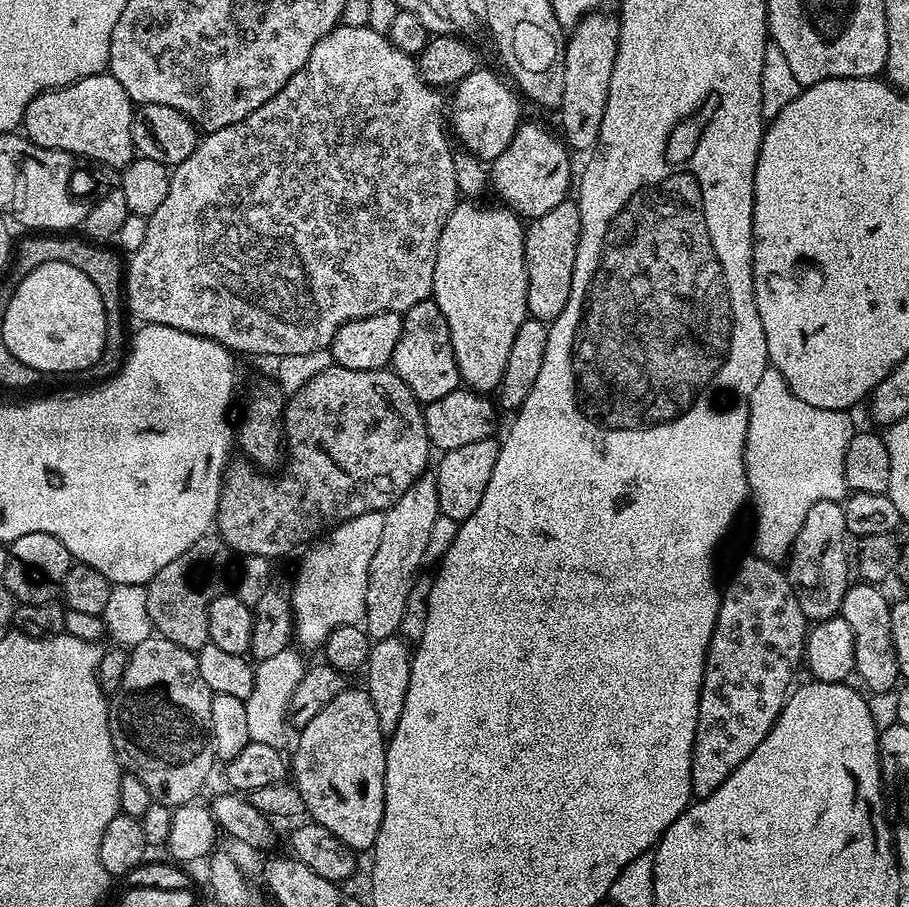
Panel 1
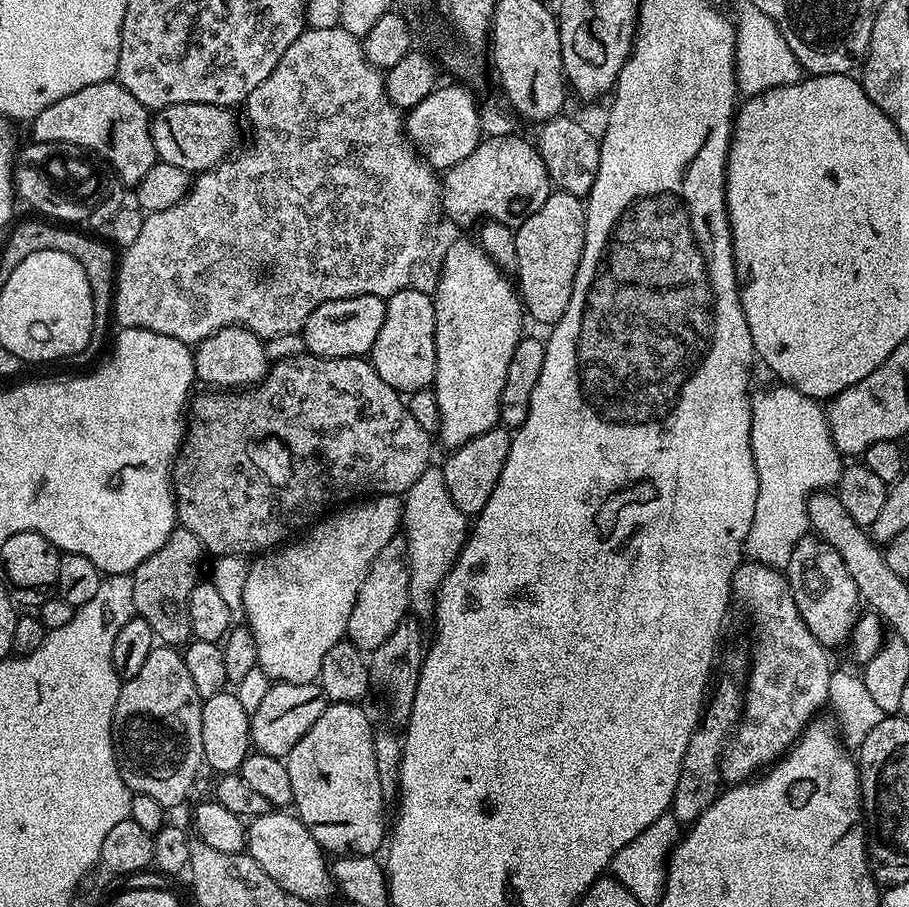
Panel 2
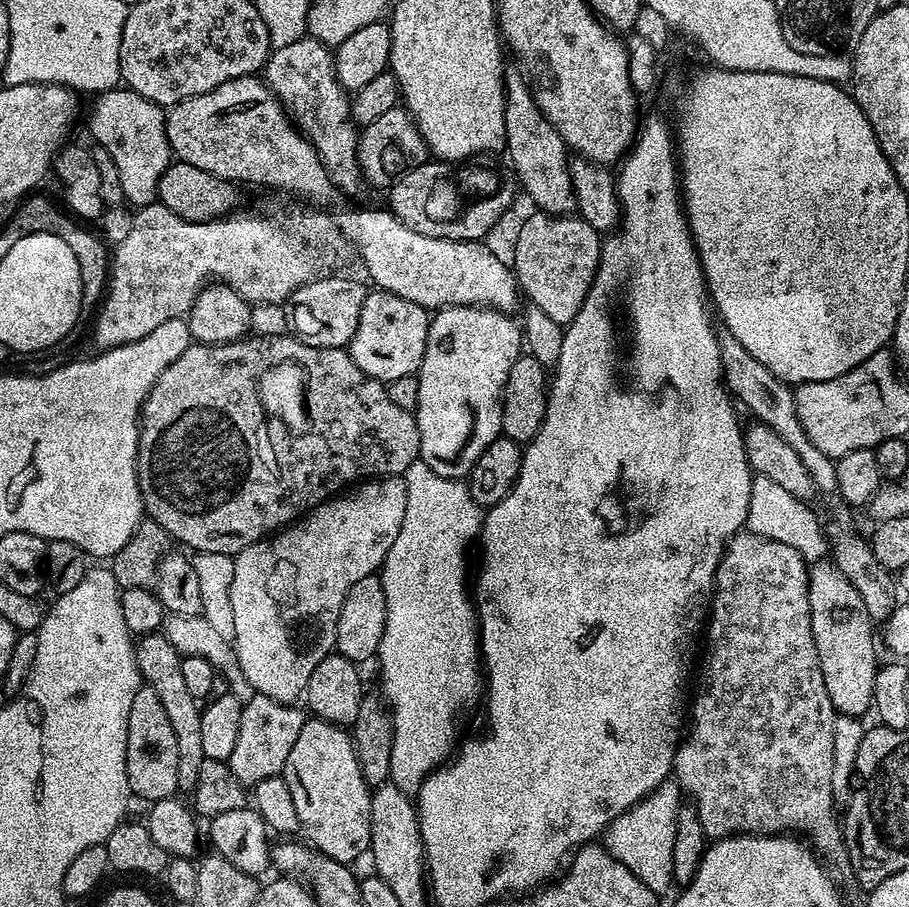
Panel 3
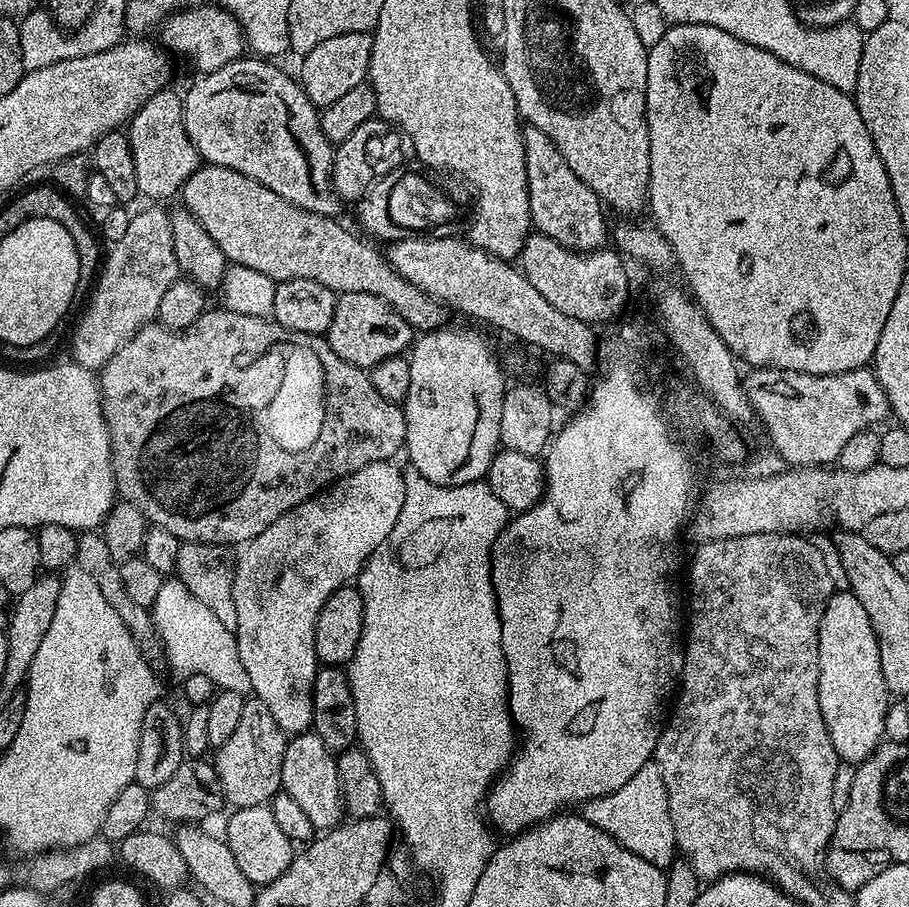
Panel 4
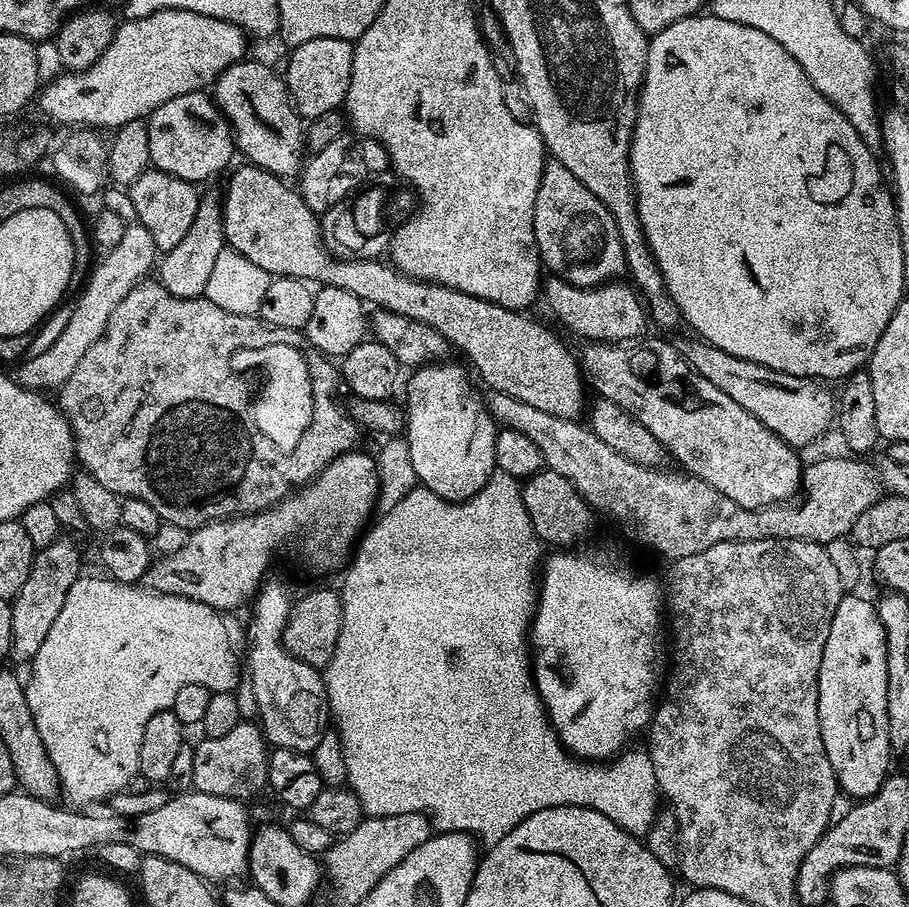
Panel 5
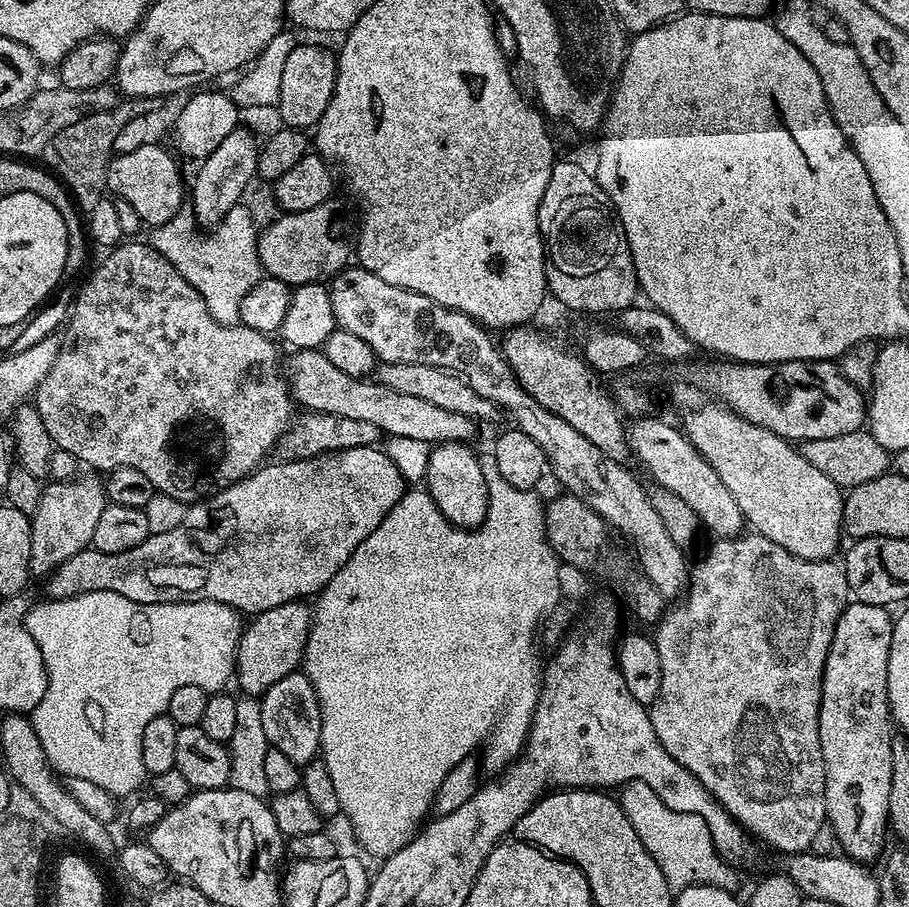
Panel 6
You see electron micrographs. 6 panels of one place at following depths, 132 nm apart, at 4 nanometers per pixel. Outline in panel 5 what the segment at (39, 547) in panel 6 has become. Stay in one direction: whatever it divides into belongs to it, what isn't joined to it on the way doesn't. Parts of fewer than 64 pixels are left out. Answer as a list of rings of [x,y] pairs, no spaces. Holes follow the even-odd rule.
[[[61,538],[50,546],[39,549],[32,562],[30,578],[22,585],[22,590],[15,600],[11,601],[12,617],[10,618],[11,659],[16,659],[24,666],[31,665],[33,658],[42,650],[42,642],[46,642],[46,634],[50,634],[50,626],[58,619],[62,605],[66,602],[66,594],[70,594],[70,586],[81,579],[80,548],[72,540]]]

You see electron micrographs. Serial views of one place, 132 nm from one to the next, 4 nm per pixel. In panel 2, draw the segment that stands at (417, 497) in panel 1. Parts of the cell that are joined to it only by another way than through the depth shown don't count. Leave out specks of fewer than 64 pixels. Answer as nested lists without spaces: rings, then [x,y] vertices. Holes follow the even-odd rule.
[[[398,534],[394,538],[390,538],[390,542],[386,542],[386,546],[382,546],[382,550],[378,550],[378,554],[358,590],[358,598],[354,598],[354,610],[350,610],[350,622],[348,623],[346,638],[365,654],[371,654],[375,648],[382,646],[382,642],[386,642],[386,638],[390,638],[390,634],[394,634],[394,626],[398,626],[398,622],[402,622],[409,615],[410,578],[408,577],[407,558],[408,541],[404,539],[403,535]]]

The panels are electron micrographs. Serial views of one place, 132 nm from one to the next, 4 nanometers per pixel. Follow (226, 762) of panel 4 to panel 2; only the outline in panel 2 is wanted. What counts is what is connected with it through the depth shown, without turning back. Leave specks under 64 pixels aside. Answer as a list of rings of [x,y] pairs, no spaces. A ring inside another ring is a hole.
[[[273,683],[266,690],[266,698],[262,698],[258,710],[250,713],[250,734],[252,735],[253,749],[262,754],[270,754],[281,758],[287,757],[290,750],[322,718],[322,714],[328,709],[329,699],[324,695],[319,683],[310,684],[281,684]]]

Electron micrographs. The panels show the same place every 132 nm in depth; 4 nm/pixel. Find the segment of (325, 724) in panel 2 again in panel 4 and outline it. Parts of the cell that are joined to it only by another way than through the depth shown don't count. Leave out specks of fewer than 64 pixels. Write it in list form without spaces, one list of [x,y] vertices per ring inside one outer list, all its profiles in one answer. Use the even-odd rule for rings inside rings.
[[[316,732],[295,733],[285,743],[280,786],[283,792],[290,794],[290,798],[294,798],[294,802],[298,802],[298,807],[310,817],[310,822],[314,822],[318,830],[331,830],[341,823],[345,811],[344,802],[340,799],[336,756]]]

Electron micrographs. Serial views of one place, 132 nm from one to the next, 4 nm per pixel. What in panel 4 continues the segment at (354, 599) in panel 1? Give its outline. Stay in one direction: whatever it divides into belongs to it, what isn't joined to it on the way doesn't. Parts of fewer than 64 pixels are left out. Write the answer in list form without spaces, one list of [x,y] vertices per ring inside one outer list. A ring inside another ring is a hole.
[[[392,460],[370,462],[370,466],[366,466],[349,476],[343,476],[341,480],[325,488],[323,492],[318,492],[316,495],[302,501],[298,506],[294,506],[286,514],[282,514],[282,518],[278,518],[278,522],[270,522],[270,526],[266,526],[266,530],[262,530],[262,534],[258,534],[239,549],[236,558],[235,576],[233,578],[233,598],[235,609],[237,610],[235,634],[238,658],[242,658],[242,666],[246,666],[246,670],[250,674],[250,686],[255,699],[266,702],[266,710],[270,710],[270,715],[274,717],[274,722],[278,722],[278,726],[284,733],[307,732],[312,727],[312,715],[314,714],[312,691],[314,690],[314,678],[318,671],[316,647],[314,646],[316,615],[322,610],[322,606],[326,602],[326,598],[330,598],[330,594],[334,594],[337,590],[359,577],[365,562],[368,561],[368,557],[372,556],[374,550],[386,540],[390,530],[394,528],[394,522],[398,520],[398,514],[402,512],[402,502],[406,502],[404,468],[401,465],[396,465],[396,462]]]

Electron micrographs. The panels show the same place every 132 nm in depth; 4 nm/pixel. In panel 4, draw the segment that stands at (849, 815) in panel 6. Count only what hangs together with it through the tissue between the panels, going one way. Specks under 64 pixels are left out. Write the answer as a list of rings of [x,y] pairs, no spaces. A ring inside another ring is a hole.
[[[833,591],[830,602],[822,614],[818,630],[818,706],[822,706],[822,718],[828,727],[830,742],[845,765],[859,766],[874,754],[884,740],[884,727],[890,697],[882,678],[882,662],[878,658],[878,638],[874,626],[870,626],[870,614],[850,591]]]

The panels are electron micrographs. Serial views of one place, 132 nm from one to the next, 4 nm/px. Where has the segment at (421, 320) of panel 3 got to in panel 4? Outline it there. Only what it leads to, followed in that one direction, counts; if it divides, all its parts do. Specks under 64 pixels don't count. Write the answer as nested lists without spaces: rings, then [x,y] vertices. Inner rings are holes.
[[[342,292],[336,297],[334,318],[328,327],[326,339],[338,358],[350,362],[356,368],[370,370],[386,358],[407,353],[414,340],[414,330],[406,318],[382,302],[382,298],[374,298],[374,294]]]

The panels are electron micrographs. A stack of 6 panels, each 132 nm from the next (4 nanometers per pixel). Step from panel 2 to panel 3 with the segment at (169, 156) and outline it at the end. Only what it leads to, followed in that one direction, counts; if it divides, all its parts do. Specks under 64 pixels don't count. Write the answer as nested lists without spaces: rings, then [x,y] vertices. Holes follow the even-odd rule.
[[[259,75],[222,82],[222,86],[214,86],[214,90],[206,94],[198,94],[171,105],[166,112],[166,138],[172,147],[173,157],[179,163],[206,170],[206,174],[214,174],[237,185],[261,184],[264,188],[281,188],[284,192],[293,192],[296,195],[293,197],[312,206],[328,206],[324,204],[332,204],[338,197],[337,186],[320,161],[312,141],[296,127],[288,109]]]

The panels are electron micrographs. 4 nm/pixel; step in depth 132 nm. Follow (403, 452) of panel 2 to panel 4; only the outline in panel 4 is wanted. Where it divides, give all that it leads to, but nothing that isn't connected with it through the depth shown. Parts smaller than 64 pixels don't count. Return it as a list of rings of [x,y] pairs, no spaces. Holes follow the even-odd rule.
[[[217,306],[217,308],[216,308],[216,309],[214,309],[214,310],[213,310],[213,312],[212,312],[212,309],[211,309],[211,310],[206,310],[206,311],[204,311],[204,313],[203,313],[203,314],[201,314],[201,315],[200,315],[200,316],[199,316],[199,318],[198,318],[198,319],[197,319],[197,320],[196,320],[196,321],[195,321],[195,322],[193,322],[193,324],[192,324],[192,325],[191,325],[191,326],[190,326],[190,327],[189,327],[189,328],[181,328],[181,329],[179,329],[179,330],[173,330],[173,329],[170,329],[170,328],[166,328],[166,327],[164,327],[164,325],[163,325],[163,324],[161,324],[161,323],[159,323],[159,322],[153,322],[153,323],[151,323],[151,324],[146,324],[146,325],[144,325],[144,327],[142,327],[142,328],[140,328],[140,329],[139,329],[139,330],[138,330],[138,331],[137,331],[137,332],[136,332],[136,333],[135,333],[135,334],[134,334],[134,338],[130,338],[130,339],[129,339],[129,340],[127,340],[127,342],[125,342],[125,344],[124,344],[124,345],[123,345],[123,346],[122,346],[122,347],[120,347],[120,348],[119,348],[119,350],[117,350],[117,352],[116,352],[116,353],[115,353],[115,354],[114,354],[114,358],[110,358],[110,359],[109,359],[109,360],[108,360],[108,361],[107,361],[107,362],[105,362],[105,364],[104,364],[104,367],[103,367],[103,368],[101,368],[101,369],[99,369],[99,372],[98,372],[98,379],[99,379],[99,381],[100,381],[100,401],[102,401],[102,402],[103,402],[103,404],[104,404],[104,421],[105,421],[105,422],[106,422],[106,426],[107,426],[107,427],[108,427],[108,436],[109,436],[109,438],[111,438],[111,439],[112,439],[112,469],[113,469],[113,470],[114,470],[114,474],[115,474],[115,475],[116,475],[116,490],[117,490],[117,493],[118,493],[118,496],[119,496],[119,499],[120,499],[120,500],[128,500],[128,501],[130,501],[130,503],[131,503],[131,504],[133,504],[133,505],[134,505],[134,506],[138,506],[138,510],[139,510],[139,511],[140,511],[140,513],[141,513],[141,514],[142,514],[142,515],[144,515],[144,519],[145,519],[145,520],[147,520],[147,521],[148,521],[148,523],[149,523],[149,525],[152,525],[152,526],[155,526],[155,527],[158,527],[158,528],[161,528],[161,529],[162,529],[162,530],[170,530],[170,534],[174,534],[174,535],[175,535],[175,536],[177,536],[177,537],[178,537],[178,538],[179,538],[179,539],[180,539],[180,540],[181,540],[181,542],[185,542],[185,541],[188,541],[188,542],[190,542],[190,543],[206,543],[206,544],[223,544],[223,545],[231,545],[231,546],[243,546],[243,545],[245,545],[245,544],[247,544],[247,543],[248,543],[248,541],[250,541],[250,540],[252,540],[252,539],[253,539],[253,538],[254,538],[254,537],[256,537],[256,536],[257,536],[257,535],[258,535],[258,534],[262,534],[262,530],[266,530],[266,526],[270,526],[270,522],[278,522],[278,518],[282,518],[282,514],[286,514],[286,513],[287,513],[287,512],[288,512],[288,511],[289,511],[289,510],[291,510],[291,508],[293,508],[293,507],[294,507],[294,506],[298,506],[298,505],[299,505],[299,504],[301,504],[301,502],[302,502],[302,501],[304,501],[304,500],[307,500],[307,499],[308,499],[308,498],[309,498],[309,497],[310,497],[310,496],[314,496],[314,495],[316,495],[316,493],[318,493],[318,492],[323,492],[323,491],[324,491],[324,489],[325,489],[325,488],[327,488],[327,487],[329,487],[329,486],[331,486],[331,485],[333,485],[333,484],[335,484],[335,483],[336,483],[336,481],[338,481],[338,480],[341,480],[341,479],[342,479],[342,478],[343,478],[343,476],[349,476],[349,475],[350,475],[350,474],[354,474],[354,473],[355,473],[355,472],[357,472],[357,471],[358,471],[358,470],[362,470],[362,469],[363,469],[363,468],[365,468],[365,467],[366,467],[366,466],[370,466],[370,462],[382,462],[382,461],[383,461],[383,460],[392,460],[392,459],[393,459],[393,457],[395,457],[395,455],[394,455],[394,454],[395,454],[395,452],[396,452],[396,451],[398,451],[398,450],[399,450],[399,451],[401,451],[401,449],[403,449],[403,448],[404,448],[404,439],[405,439],[405,438],[406,438],[406,418],[405,418],[405,417],[404,417],[404,410],[403,410],[403,407],[401,407],[401,405],[400,405],[400,404],[395,404],[395,403],[394,403],[394,402],[390,402],[390,401],[389,401],[389,400],[387,400],[387,399],[386,399],[386,398],[382,398],[382,394],[378,394],[378,390],[374,390],[374,382],[373,382],[373,381],[372,381],[372,378],[371,378],[371,375],[369,375],[369,373],[368,373],[368,372],[367,372],[367,371],[365,371],[365,369],[362,369],[362,368],[356,368],[356,367],[355,367],[355,366],[354,366],[354,365],[353,365],[353,364],[351,364],[351,363],[350,363],[350,362],[346,362],[346,361],[345,361],[345,360],[343,360],[343,359],[342,359],[342,358],[338,358],[338,354],[334,354],[334,353],[333,353],[333,352],[332,352],[332,348],[331,348],[331,346],[330,346],[330,345],[328,345],[328,341],[327,341],[327,339],[325,339],[325,337],[324,337],[324,336],[323,336],[323,335],[318,335],[318,336],[308,336],[308,335],[307,335],[307,334],[305,334],[305,332],[291,332],[291,330],[289,330],[289,329],[288,329],[288,328],[284,328],[284,327],[283,327],[283,326],[281,326],[281,325],[280,325],[280,324],[278,324],[278,323],[276,323],[276,321],[275,321],[275,320],[273,320],[273,319],[271,319],[271,318],[265,318],[265,317],[263,317],[263,316],[251,316],[251,315],[250,315],[250,314],[234,314],[234,313],[233,313],[233,312],[230,312],[230,311],[228,311],[228,309],[227,309],[227,308],[225,308],[225,307],[223,307],[223,306]],[[327,420],[328,420],[328,428],[329,428],[329,430],[330,430],[330,431],[332,431],[332,432],[344,432],[344,431],[346,431],[346,430],[347,430],[347,428],[356,428],[356,432],[344,432],[344,433],[342,433],[342,434],[341,434],[341,436],[340,436],[340,452],[336,452],[336,444],[335,444],[335,442],[334,442],[334,441],[332,441],[332,440],[331,440],[331,438],[330,438],[330,437],[328,437],[328,436],[320,436],[320,435],[322,435],[322,434],[323,434],[323,432],[324,432],[324,423],[326,423],[326,422],[327,422]]]

